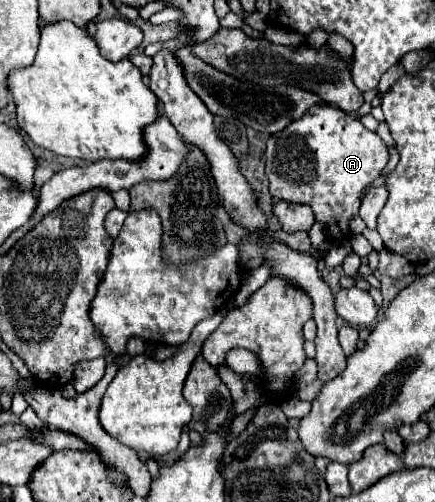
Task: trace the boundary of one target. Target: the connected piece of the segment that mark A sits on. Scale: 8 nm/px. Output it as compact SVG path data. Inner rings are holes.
M314 106L310 114L302 116L302 120L292 122L290 126L286 126L286 130L278 134L272 134L266 142L266 176L270 180L272 198L310 206L314 210L316 220L322 222L324 232L332 242L352 238L350 220L358 216L364 190L382 176L388 160L388 148L378 138L378 134L366 130L358 118L344 114L336 106Z

